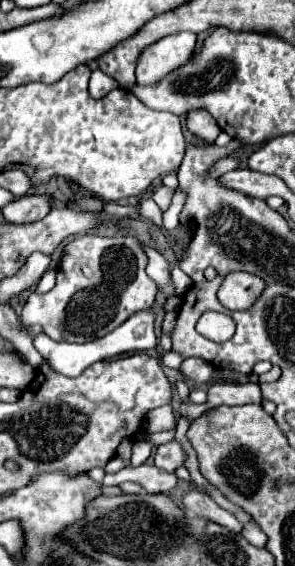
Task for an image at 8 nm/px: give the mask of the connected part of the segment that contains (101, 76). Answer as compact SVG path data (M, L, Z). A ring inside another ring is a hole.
M95 70L91 74L91 80L89 80L89 92L93 98L103 98L107 92L115 90L115 88L121 88L121 84L117 80L113 80L111 76L107 76L105 72L99 72Z

